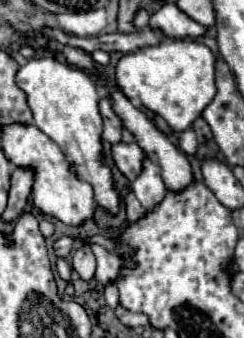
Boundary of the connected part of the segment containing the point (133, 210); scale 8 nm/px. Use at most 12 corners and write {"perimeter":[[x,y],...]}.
{"perimeter":[[131,189],[123,195],[127,219],[139,219],[145,215],[141,203]]}

